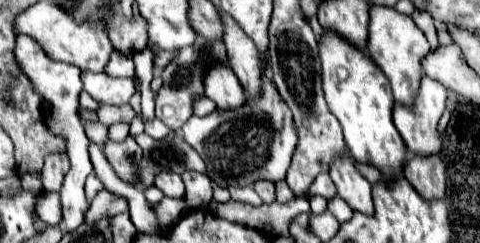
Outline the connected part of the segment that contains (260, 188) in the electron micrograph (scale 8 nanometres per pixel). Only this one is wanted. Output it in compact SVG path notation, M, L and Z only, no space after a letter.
M259 180L255 182L255 192L261 196L261 200L265 204L271 204L275 200L275 184L273 182L265 182L265 180Z

